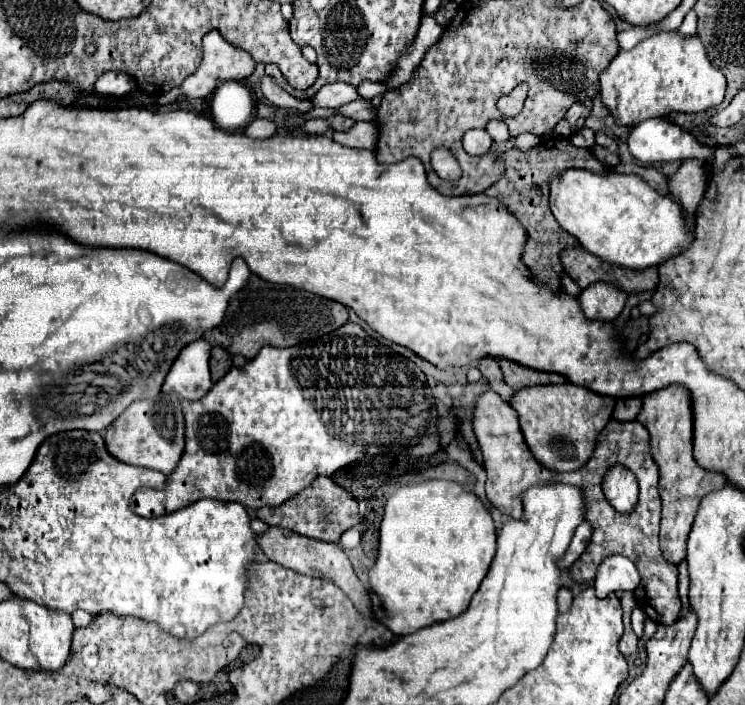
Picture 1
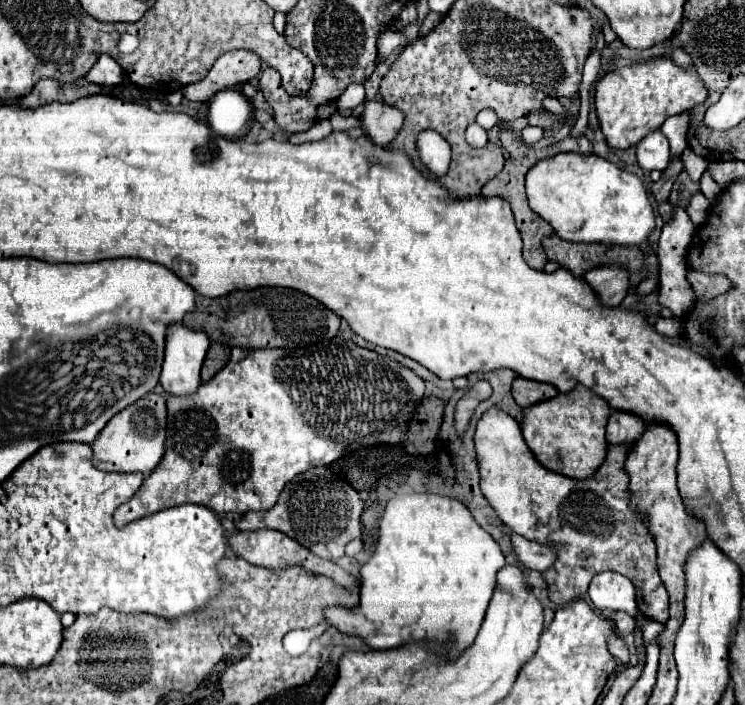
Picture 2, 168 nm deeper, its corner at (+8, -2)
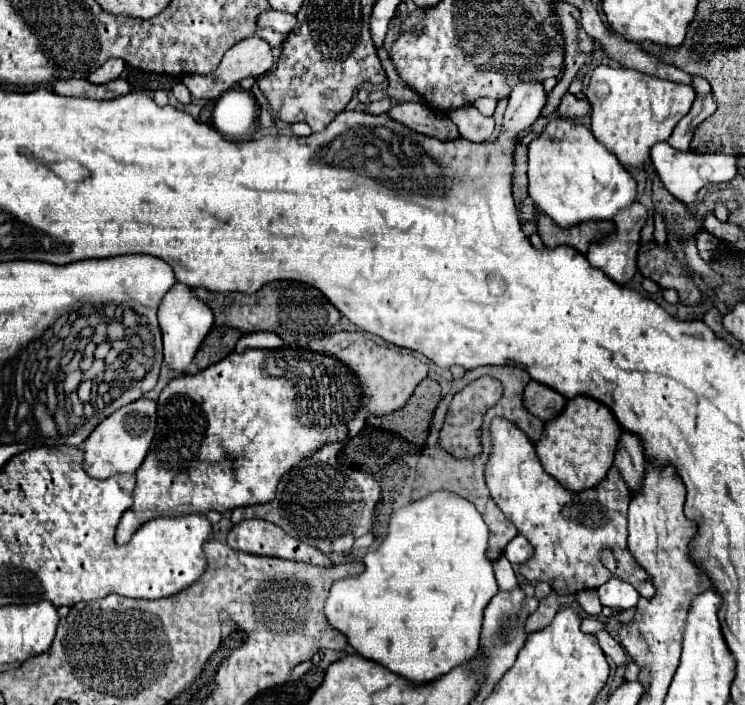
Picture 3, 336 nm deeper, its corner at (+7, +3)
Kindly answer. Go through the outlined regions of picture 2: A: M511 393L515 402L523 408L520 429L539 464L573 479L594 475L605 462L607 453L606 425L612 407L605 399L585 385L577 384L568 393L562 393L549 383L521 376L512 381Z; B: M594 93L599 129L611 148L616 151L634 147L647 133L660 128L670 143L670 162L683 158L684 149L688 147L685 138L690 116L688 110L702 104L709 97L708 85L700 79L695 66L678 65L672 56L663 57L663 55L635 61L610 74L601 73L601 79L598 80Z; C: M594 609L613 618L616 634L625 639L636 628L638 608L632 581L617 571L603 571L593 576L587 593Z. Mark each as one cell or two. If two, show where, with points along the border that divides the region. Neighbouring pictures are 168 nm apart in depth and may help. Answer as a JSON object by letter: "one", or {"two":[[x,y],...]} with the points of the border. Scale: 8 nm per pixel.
{"A":{"two":[[559,393],[541,400],[523,408]]},"B":{"two":[[687,112],[677,113],[668,118],[660,127]]},"C":{"two":[[604,613],[610,609],[624,611],[634,617]]}}

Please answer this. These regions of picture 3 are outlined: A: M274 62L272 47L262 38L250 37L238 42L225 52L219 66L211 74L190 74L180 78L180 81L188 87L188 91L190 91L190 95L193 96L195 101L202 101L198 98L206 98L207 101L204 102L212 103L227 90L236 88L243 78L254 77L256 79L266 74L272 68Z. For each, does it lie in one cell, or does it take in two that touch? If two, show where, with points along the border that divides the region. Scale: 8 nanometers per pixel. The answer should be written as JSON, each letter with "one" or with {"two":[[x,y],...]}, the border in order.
{"A":"one"}

